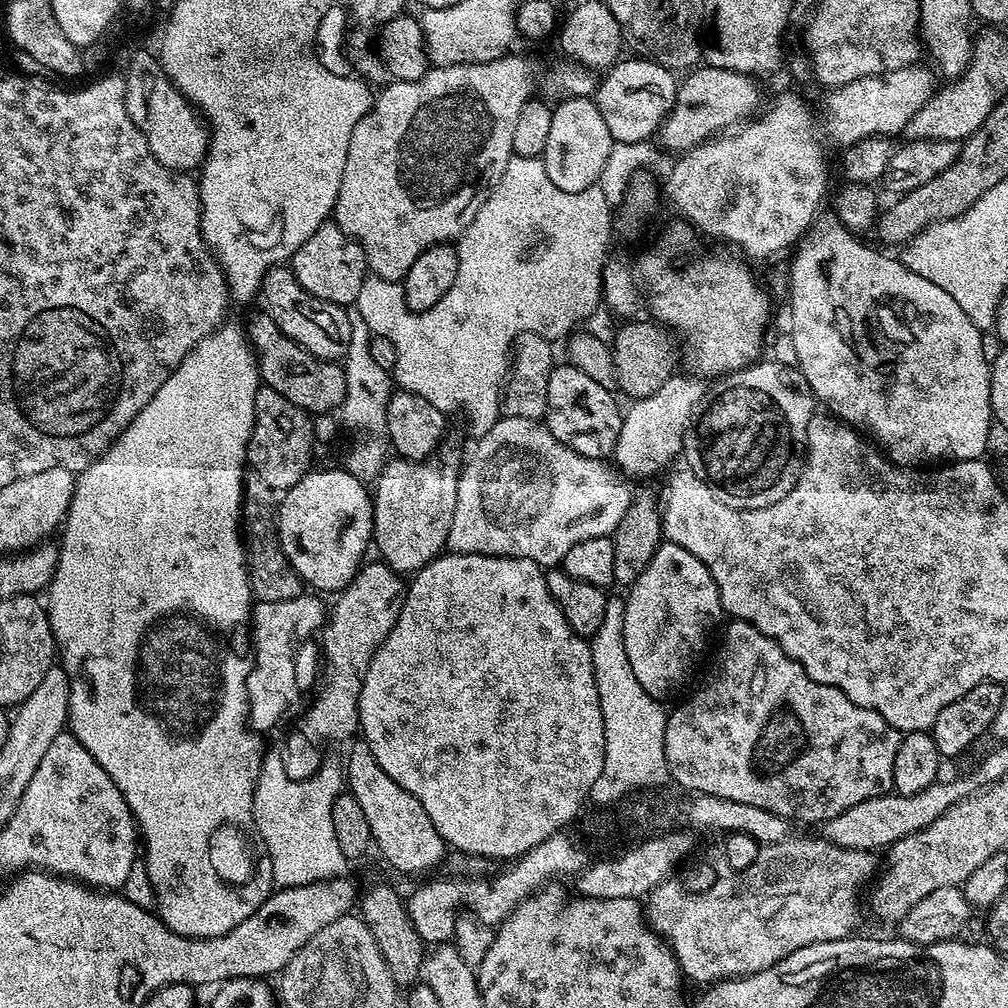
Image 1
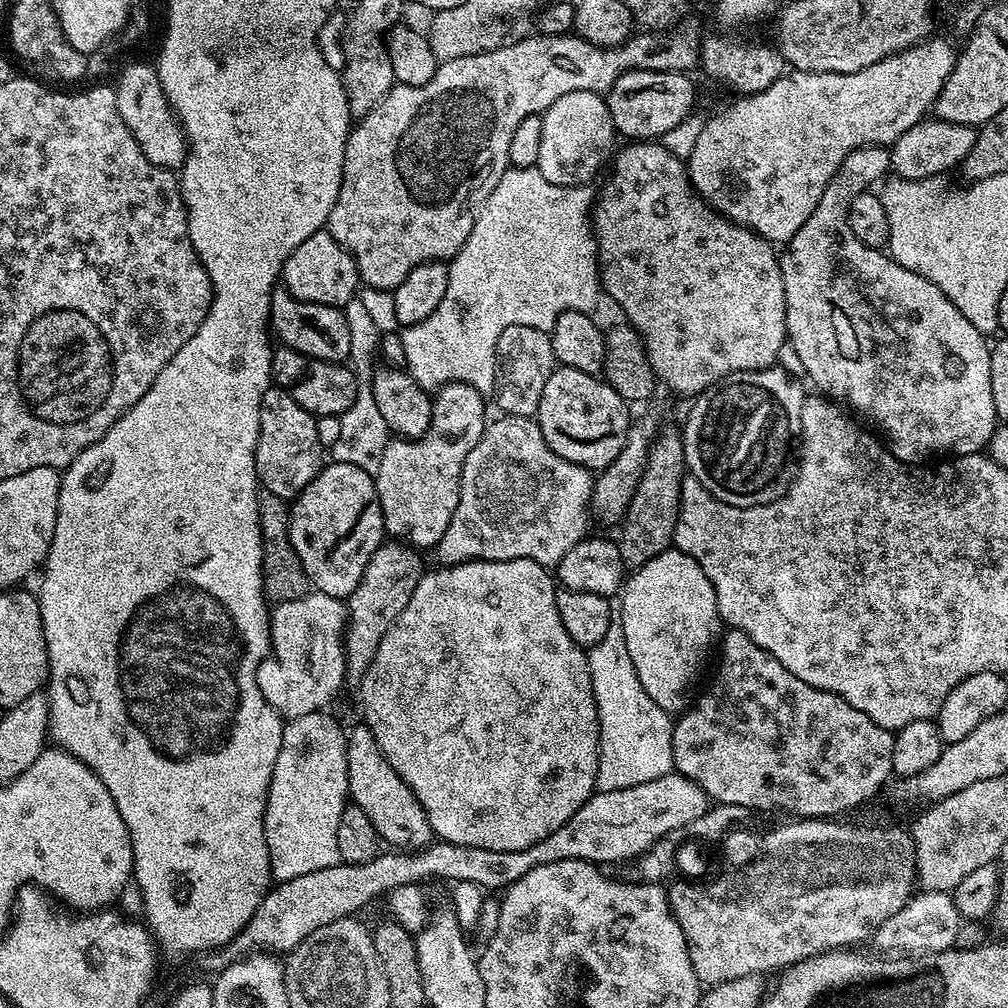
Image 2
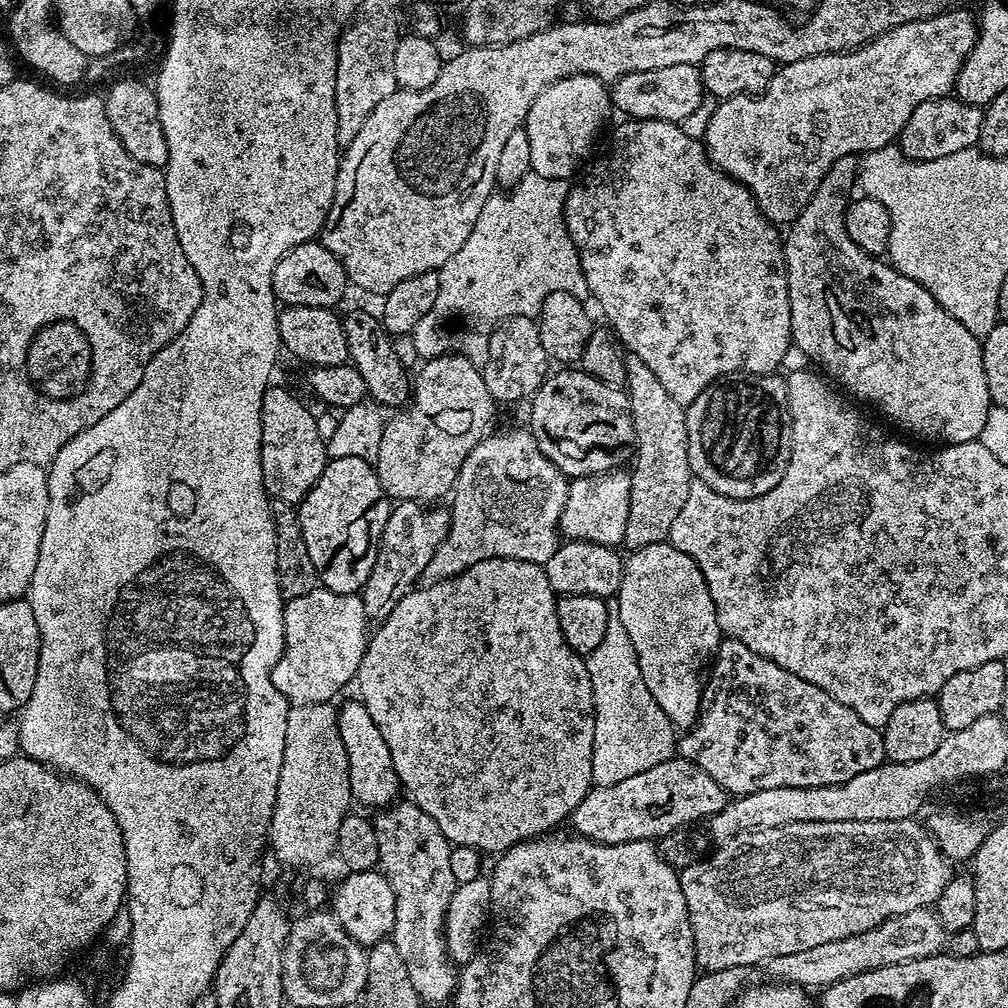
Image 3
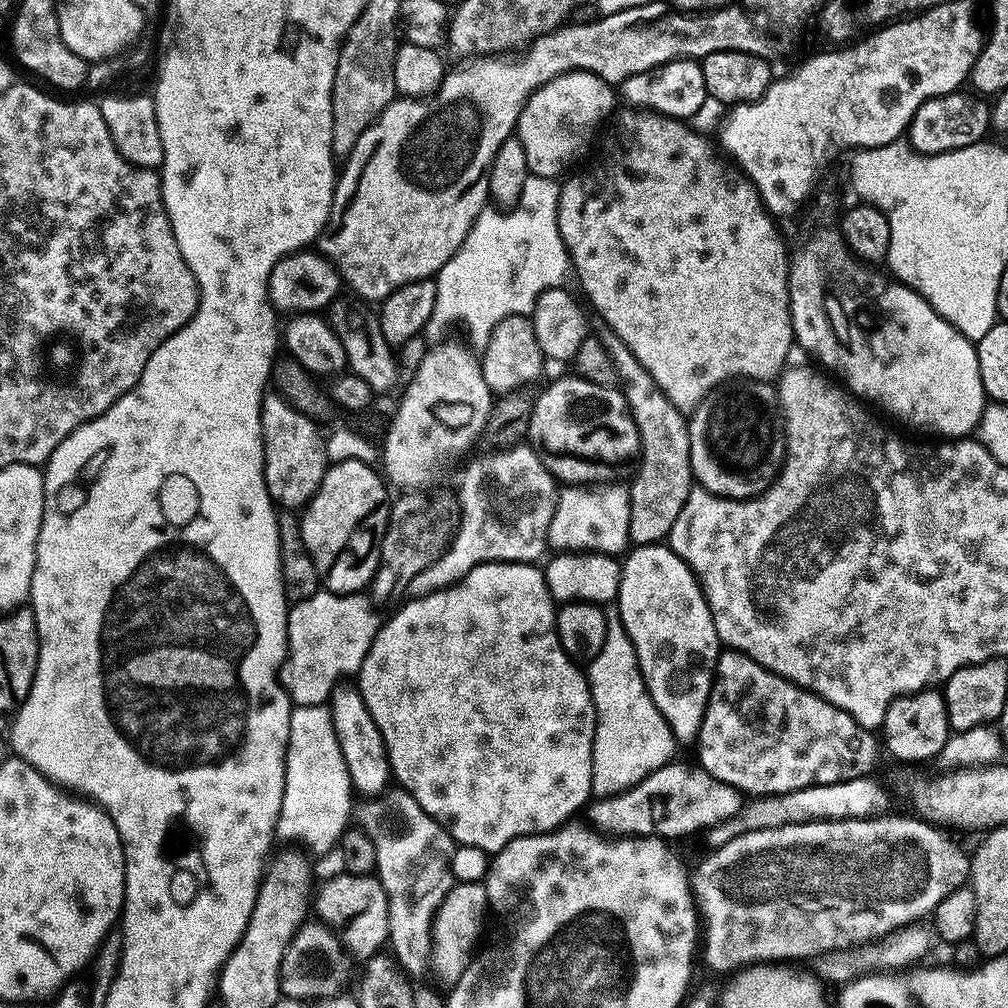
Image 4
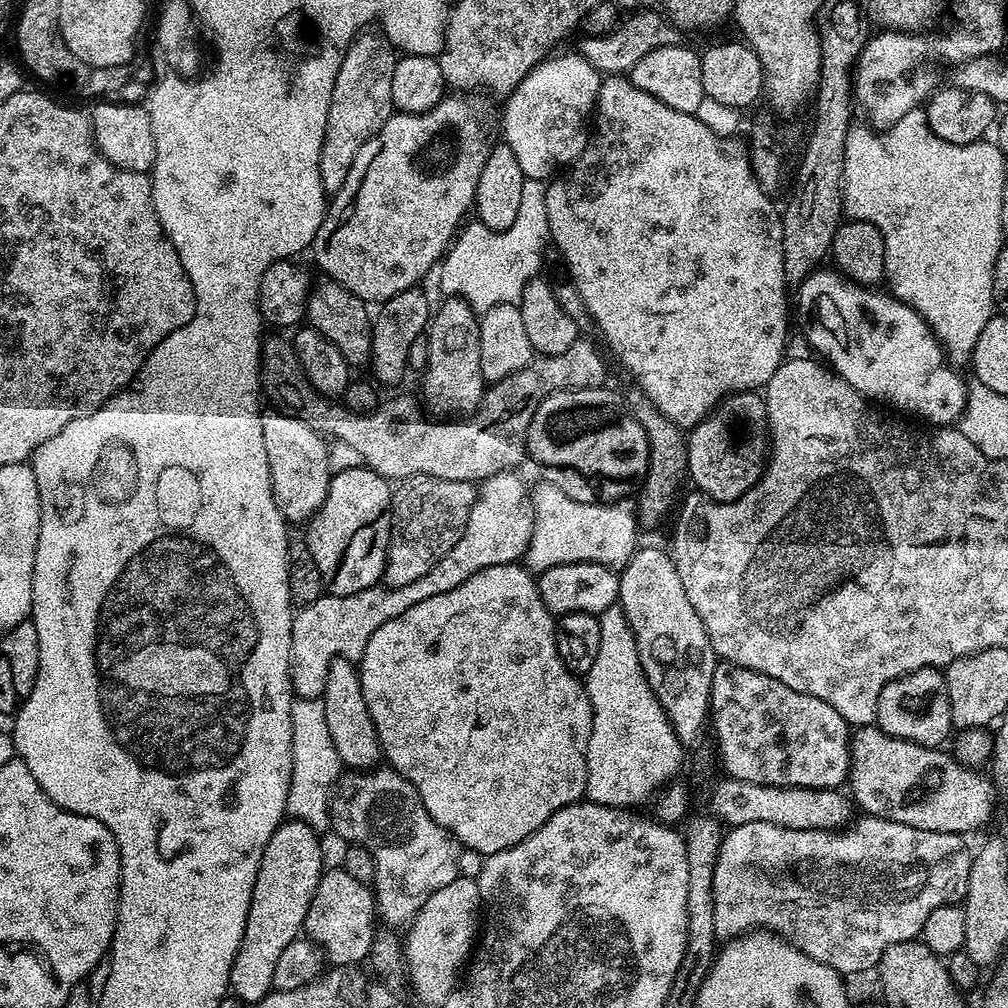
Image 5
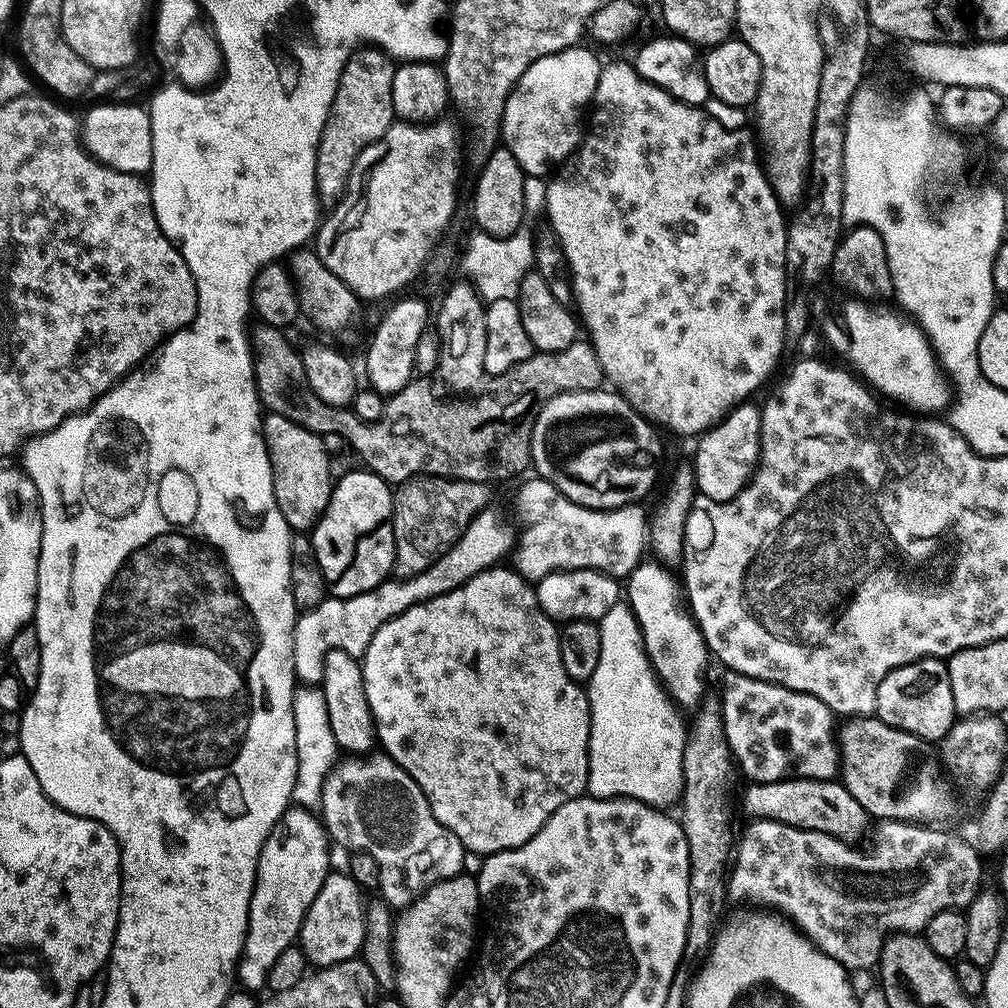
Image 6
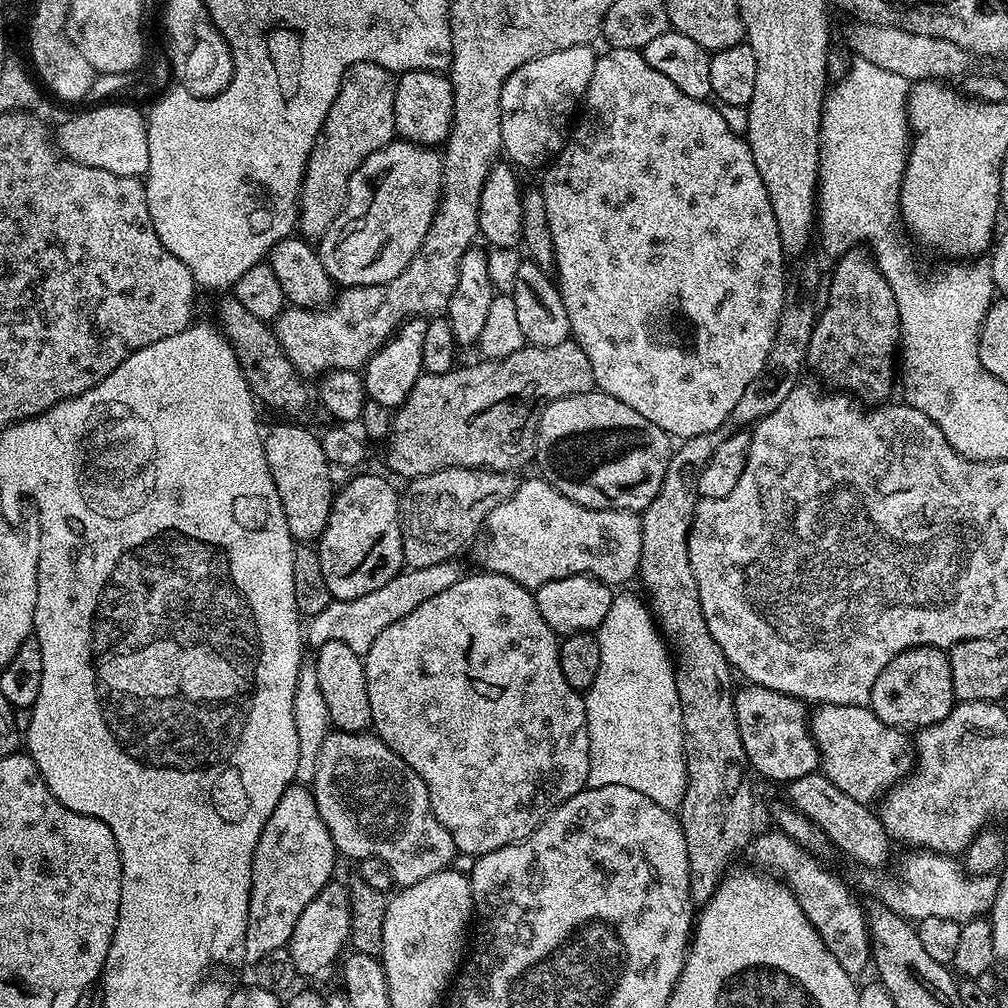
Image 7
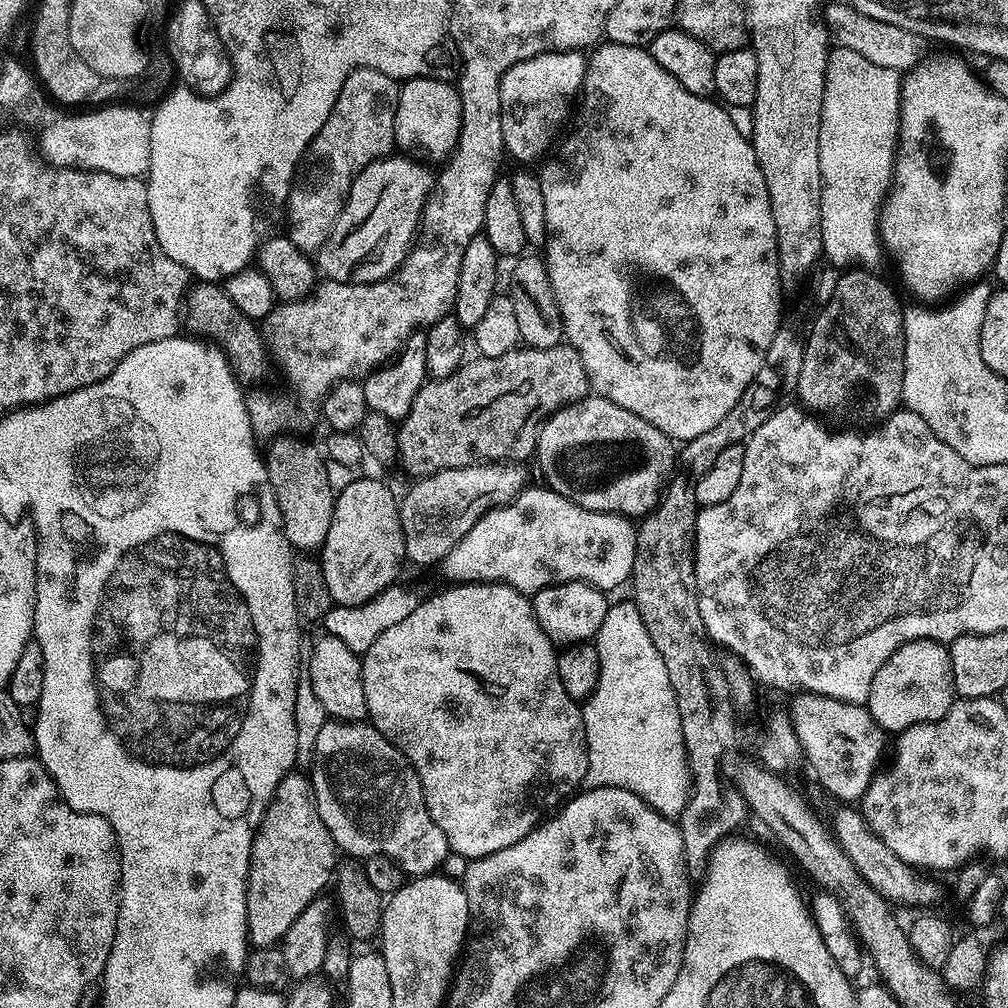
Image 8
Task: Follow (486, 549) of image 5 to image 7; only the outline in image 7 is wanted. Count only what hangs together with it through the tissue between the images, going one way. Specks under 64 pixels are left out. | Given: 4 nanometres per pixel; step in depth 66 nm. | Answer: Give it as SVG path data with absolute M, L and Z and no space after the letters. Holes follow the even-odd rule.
M445 562L425 568L408 568L390 578L386 586L378 586L378 590L370 590L370 594L362 594L362 598L332 600L331 604L313 617L307 625L307 643L319 646L333 640L350 646L350 650L366 654L370 646L374 646L374 638L378 638L378 634L382 634L386 626L398 622L398 618L406 618L406 614L410 614L410 610L418 610L418 606L426 602L426 598L442 594L442 590L454 586L454 582L461 579L462 572L454 565L455 563Z

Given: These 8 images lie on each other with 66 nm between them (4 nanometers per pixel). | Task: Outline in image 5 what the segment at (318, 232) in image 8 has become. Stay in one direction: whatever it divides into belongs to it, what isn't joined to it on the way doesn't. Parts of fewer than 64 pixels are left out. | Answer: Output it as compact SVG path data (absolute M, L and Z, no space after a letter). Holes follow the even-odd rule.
M372 30L357 36L342 58L338 78L334 78L326 134L318 162L325 193L335 194L340 189L342 182L346 182L346 174L350 174L350 166L354 166L354 158L358 158L358 150L362 150L370 137L378 134L394 115L392 83L398 52L383 35L380 36L375 36Z

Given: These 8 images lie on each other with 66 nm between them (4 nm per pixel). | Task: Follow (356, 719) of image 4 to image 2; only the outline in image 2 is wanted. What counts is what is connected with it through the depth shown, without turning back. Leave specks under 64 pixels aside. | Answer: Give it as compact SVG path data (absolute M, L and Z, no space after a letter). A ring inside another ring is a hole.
M366 726L347 733L348 742L348 794L351 803L366 813L374 822L374 830L385 845L400 850L418 850L433 843L434 833L418 798L402 782L402 778L386 762L374 734ZM397 844L397 845L394 845Z

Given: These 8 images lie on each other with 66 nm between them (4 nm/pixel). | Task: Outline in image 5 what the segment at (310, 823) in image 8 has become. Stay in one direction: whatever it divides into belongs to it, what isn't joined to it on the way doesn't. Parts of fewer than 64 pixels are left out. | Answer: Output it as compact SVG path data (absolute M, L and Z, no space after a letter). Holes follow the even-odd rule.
M288 818L276 827L262 854L250 898L246 930L230 977L231 995L245 1005L255 1006L263 996L273 991L274 962L278 962L282 950L301 935L318 882L326 871L324 852L316 836L319 836L317 829L301 820Z

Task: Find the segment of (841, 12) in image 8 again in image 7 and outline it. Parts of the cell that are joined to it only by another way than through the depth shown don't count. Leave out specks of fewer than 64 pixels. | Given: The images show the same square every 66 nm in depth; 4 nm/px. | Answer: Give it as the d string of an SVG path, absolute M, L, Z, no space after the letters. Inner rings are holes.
M855 22L848 28L848 44L856 51L855 55L866 62L874 62L881 70L891 70L893 74L902 74L909 82L929 78L948 78L960 76L968 68L970 56L952 42L942 38L930 38L926 34L910 34L898 26Z

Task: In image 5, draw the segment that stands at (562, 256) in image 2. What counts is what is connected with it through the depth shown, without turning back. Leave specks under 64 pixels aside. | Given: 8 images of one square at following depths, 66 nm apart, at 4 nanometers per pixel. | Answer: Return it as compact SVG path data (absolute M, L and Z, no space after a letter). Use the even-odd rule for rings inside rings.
M525 179L518 218L514 218L514 226L506 230L495 232L490 226L479 222L467 224L463 225L462 231L453 239L439 265L443 295L467 300L469 306L480 314L499 304L519 305L528 283L541 275L544 243L547 245L550 240L545 185L538 180Z

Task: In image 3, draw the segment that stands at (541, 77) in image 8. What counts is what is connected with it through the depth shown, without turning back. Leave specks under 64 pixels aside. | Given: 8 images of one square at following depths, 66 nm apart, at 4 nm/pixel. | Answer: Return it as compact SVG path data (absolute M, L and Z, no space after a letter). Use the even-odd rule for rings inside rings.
M567 76L538 94L522 125L526 138L530 138L532 171L551 180L567 181L568 176L575 177L576 167L589 159L588 151L596 140L596 131L608 116L608 108L610 112L609 89L605 81L593 76Z

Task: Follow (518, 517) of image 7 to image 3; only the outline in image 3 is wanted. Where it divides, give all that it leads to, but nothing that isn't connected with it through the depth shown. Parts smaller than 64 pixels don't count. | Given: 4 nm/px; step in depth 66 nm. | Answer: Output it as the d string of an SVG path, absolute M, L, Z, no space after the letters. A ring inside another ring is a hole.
M612 470L578 476L569 483L566 506L562 510L562 518L558 525L561 537L609 546L623 545L630 502L631 475L627 471L608 471Z

